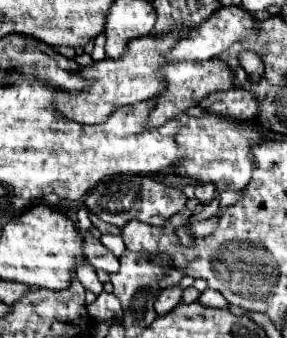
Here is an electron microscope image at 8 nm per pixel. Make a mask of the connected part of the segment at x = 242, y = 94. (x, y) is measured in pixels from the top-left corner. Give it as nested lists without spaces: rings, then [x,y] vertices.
[[[229,89],[229,91],[215,91],[207,95],[207,99],[199,101],[199,107],[203,107],[207,113],[231,117],[237,121],[255,119],[259,111],[259,103],[253,95],[249,95],[243,89]]]

